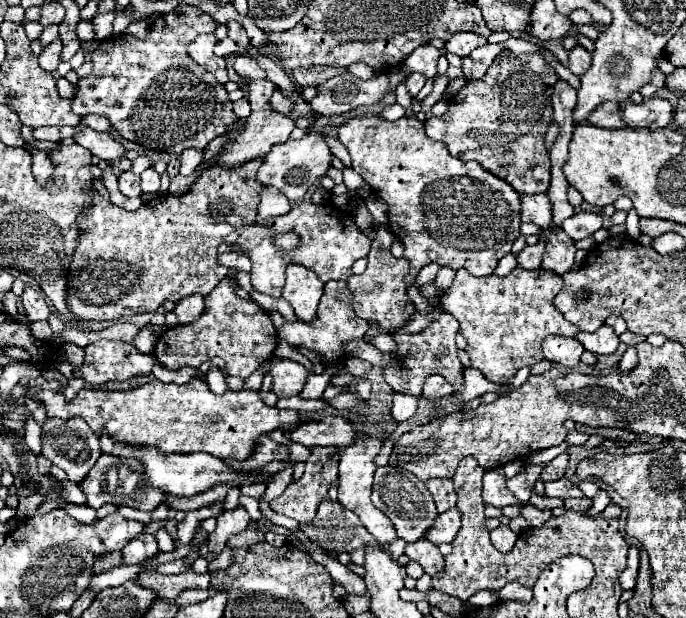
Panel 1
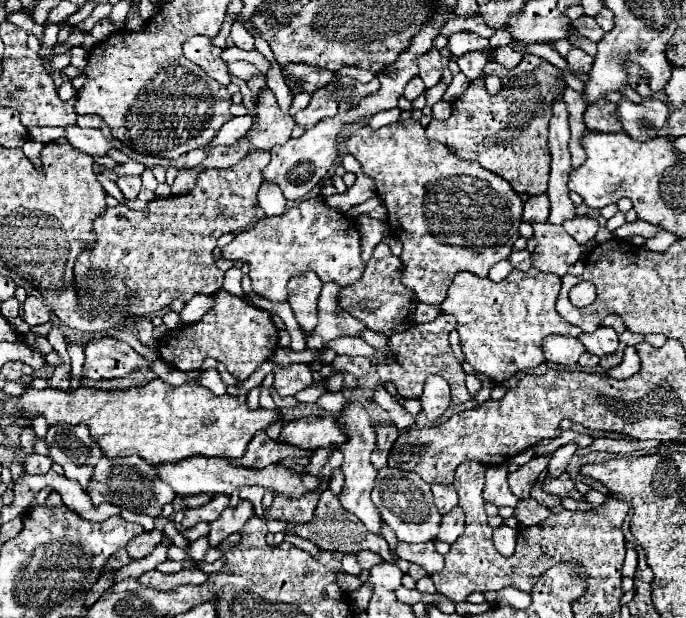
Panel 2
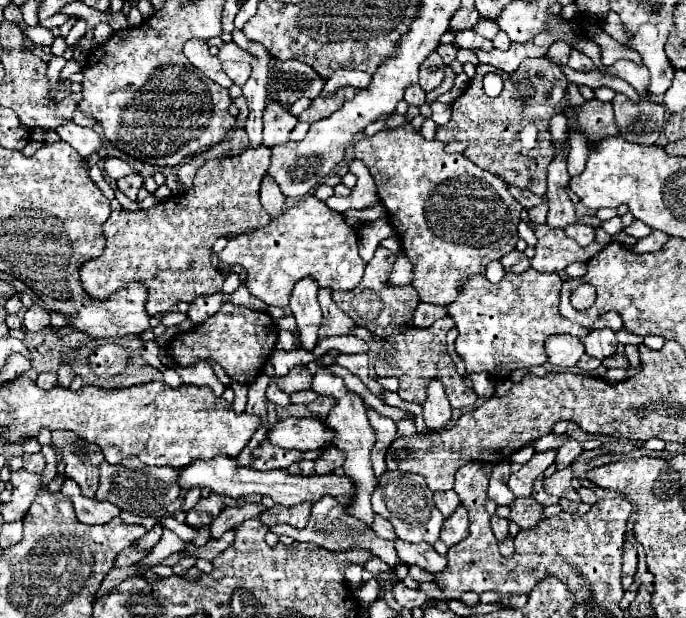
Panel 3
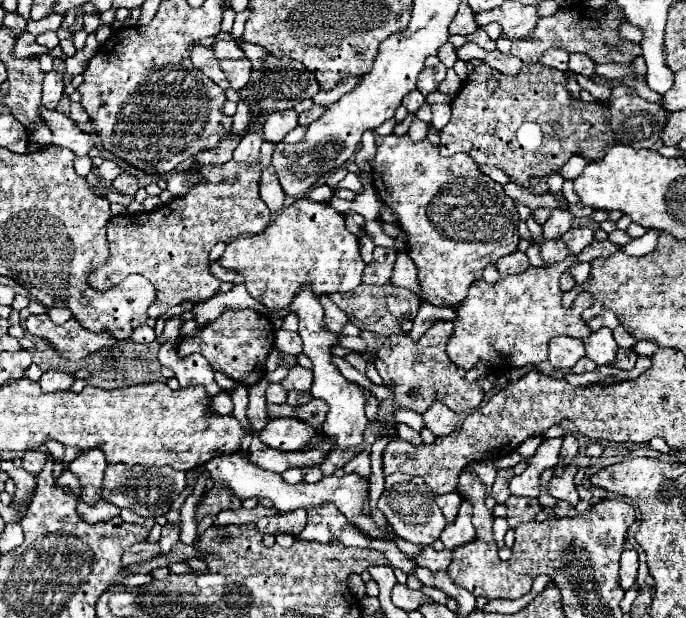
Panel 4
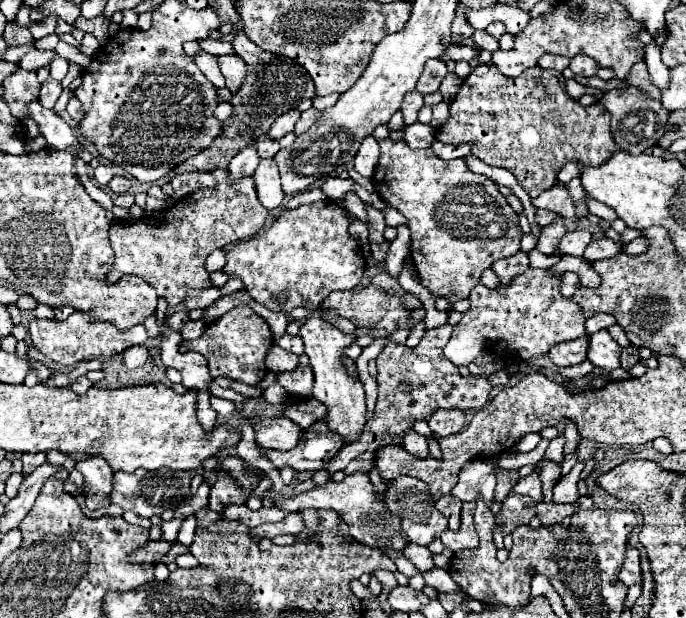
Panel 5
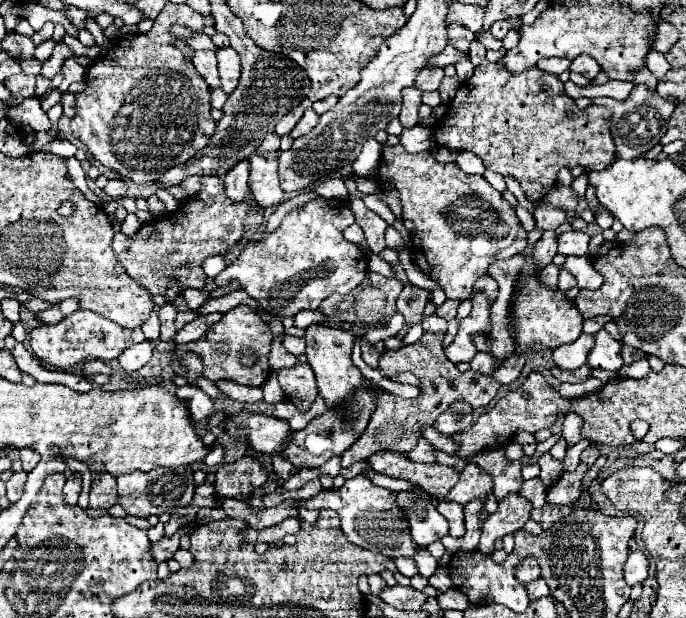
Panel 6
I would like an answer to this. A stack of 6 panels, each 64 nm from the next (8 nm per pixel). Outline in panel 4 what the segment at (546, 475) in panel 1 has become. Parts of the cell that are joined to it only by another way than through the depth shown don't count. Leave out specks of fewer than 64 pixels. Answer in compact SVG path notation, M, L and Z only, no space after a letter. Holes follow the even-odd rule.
M566 434L564 436L564 444L562 444L562 450L560 450L560 460L570 464L570 460L578 454L578 440L574 434Z

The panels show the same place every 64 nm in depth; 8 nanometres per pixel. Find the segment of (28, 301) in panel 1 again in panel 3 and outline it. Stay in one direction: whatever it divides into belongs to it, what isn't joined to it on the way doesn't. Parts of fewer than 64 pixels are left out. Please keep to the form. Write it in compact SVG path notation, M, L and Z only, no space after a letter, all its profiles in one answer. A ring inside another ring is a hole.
M34 304L24 314L24 328L34 330L34 332L38 332L42 328L50 328L50 312L44 310L40 304Z

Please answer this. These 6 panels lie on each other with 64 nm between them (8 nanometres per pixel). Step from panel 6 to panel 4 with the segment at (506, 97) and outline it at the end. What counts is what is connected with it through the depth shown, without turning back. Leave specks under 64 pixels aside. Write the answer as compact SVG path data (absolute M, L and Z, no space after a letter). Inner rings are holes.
M540 62L532 66L524 66L524 70L516 76L504 76L498 70L492 70L488 64L478 64L474 72L464 82L462 90L452 100L452 118L440 130L440 140L444 144L456 140L470 140L474 144L470 156L476 164L492 164L502 168L514 184L526 186L534 194L548 192L548 176L558 172L570 156L580 154L586 162L594 162L604 158L606 150L614 144L614 134L610 128L610 110L604 102L586 104L582 100L574 100L566 90L566 74L560 70L552 70L548 66L540 66ZM488 80L498 80L498 90L488 90Z

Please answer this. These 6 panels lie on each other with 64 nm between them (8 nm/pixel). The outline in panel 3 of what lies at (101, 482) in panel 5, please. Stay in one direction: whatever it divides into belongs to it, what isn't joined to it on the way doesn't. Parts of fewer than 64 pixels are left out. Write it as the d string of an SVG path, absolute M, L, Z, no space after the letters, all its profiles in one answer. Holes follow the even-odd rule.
M52 432L52 442L62 450L62 458L66 462L66 474L78 486L82 496L94 498L98 490L98 466L104 462L102 450L96 444L88 444L80 440L74 432Z

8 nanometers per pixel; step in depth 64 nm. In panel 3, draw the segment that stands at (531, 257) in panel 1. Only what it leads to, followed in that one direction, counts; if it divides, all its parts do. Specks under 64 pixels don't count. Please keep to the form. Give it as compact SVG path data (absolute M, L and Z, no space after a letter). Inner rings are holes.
M512 250L510 254L506 254L506 256L500 260L500 264L504 266L504 272L516 272L516 274L526 272L526 270L530 268L528 256L526 256L524 252L518 252L518 250Z

